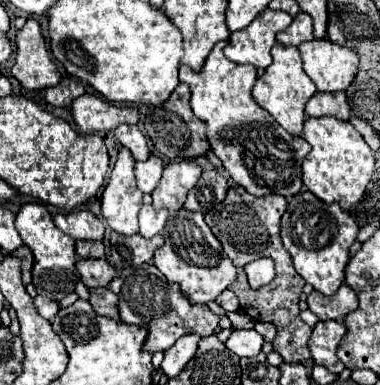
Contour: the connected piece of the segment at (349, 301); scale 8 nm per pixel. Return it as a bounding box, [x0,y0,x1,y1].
[308,284,358,320]

